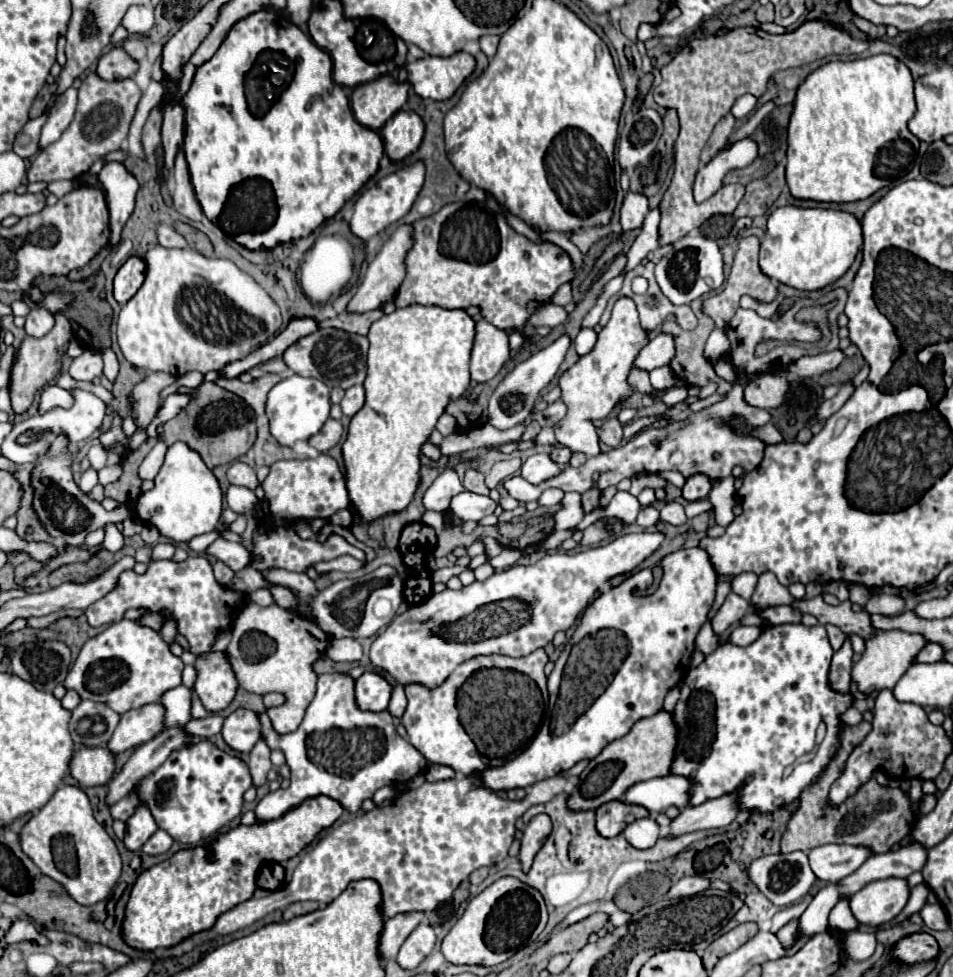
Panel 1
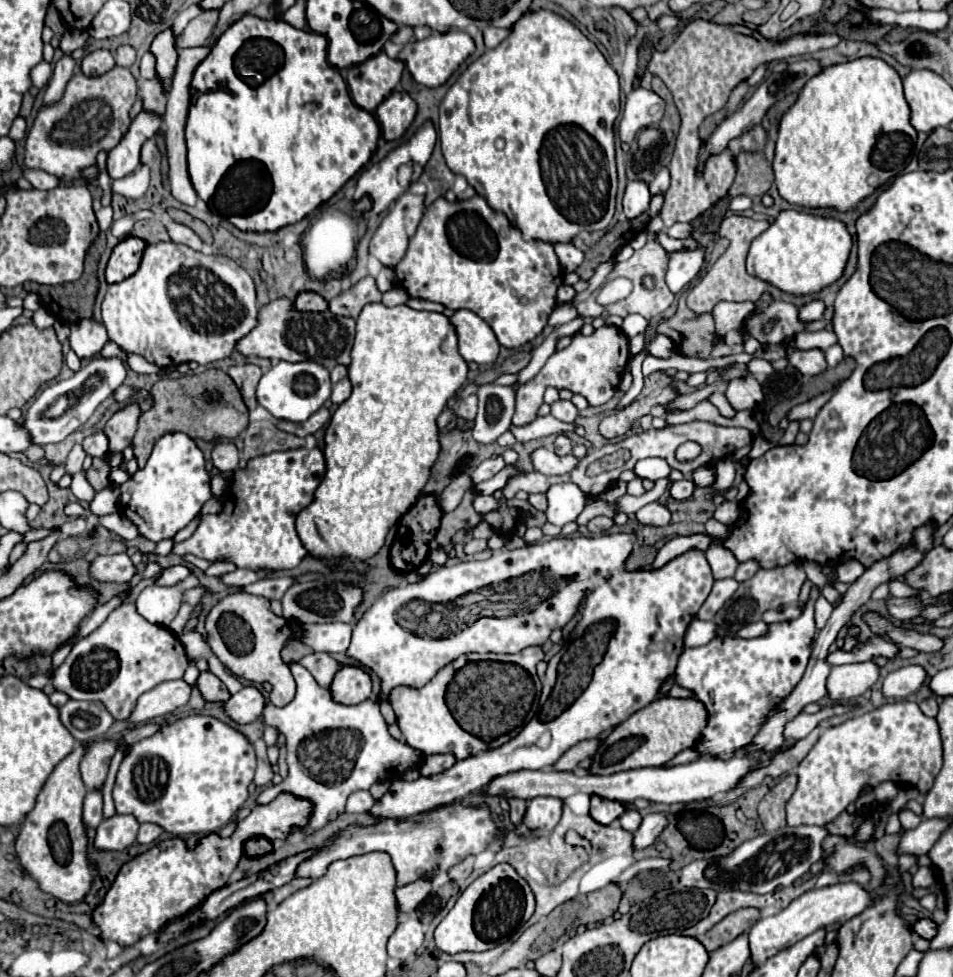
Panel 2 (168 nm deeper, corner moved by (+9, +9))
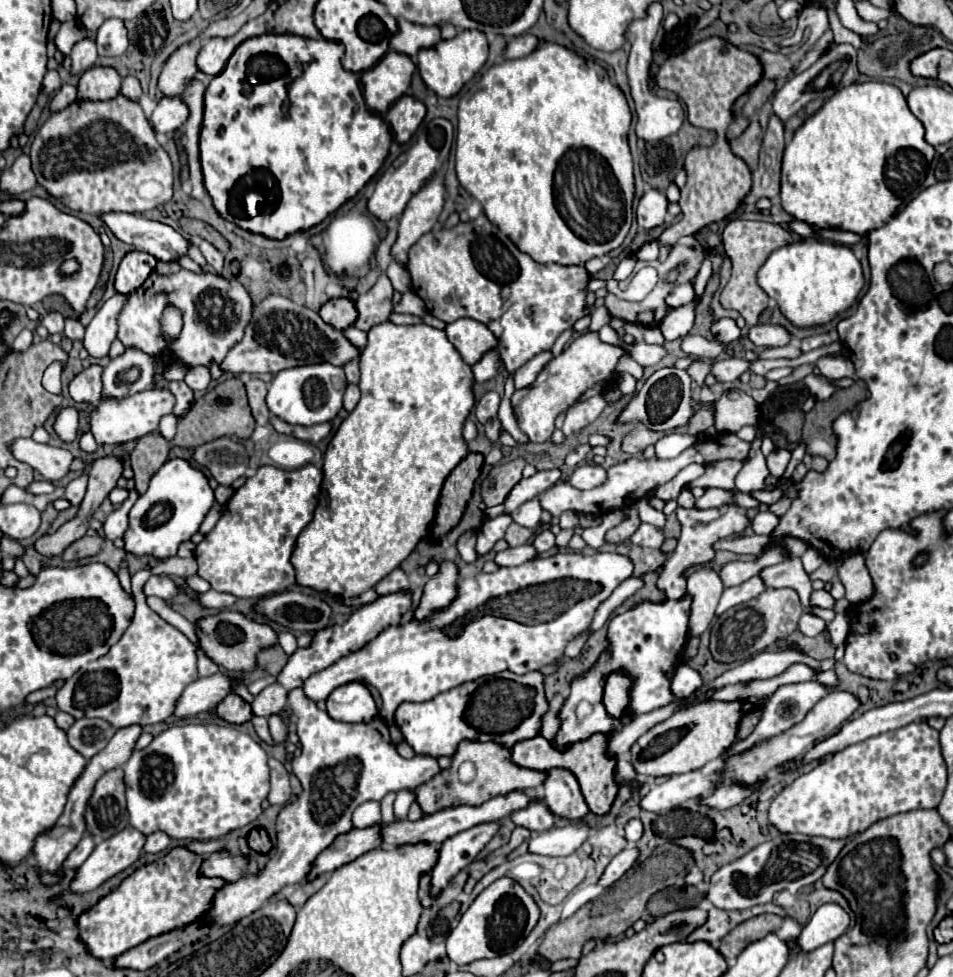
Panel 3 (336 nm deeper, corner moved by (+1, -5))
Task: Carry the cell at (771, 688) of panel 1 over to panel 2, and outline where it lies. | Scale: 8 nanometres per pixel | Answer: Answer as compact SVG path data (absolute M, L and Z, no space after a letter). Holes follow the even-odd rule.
M813 586L809 602L801 618L781 624L771 624L769 634L761 638L713 638L699 648L685 648L679 656L675 682L683 688L695 690L695 696L707 706L709 722L703 730L703 738L695 748L715 758L731 758L735 750L749 744L765 722L769 708L797 686L811 656L811 644L815 640L813 604L819 596L819 588Z

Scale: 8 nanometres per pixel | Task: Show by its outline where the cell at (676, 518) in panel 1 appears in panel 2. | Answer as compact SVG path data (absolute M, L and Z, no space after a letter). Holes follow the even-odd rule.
M651 502L641 510L637 510L635 518L639 524L645 524L645 526L667 526L671 520L671 512L667 510L667 506L659 502Z

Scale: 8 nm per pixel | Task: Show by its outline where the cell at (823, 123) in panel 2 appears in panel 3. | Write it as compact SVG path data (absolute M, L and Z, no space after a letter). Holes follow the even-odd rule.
M855 82L831 96L803 126L783 154L781 172L781 204L795 220L815 224L817 228L847 230L865 234L887 224L893 212L915 198L929 172L935 156L931 144L923 138L923 124L911 114L901 90L887 82Z

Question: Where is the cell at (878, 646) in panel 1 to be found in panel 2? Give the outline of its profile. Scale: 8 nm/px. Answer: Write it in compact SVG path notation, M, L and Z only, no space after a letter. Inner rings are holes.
M859 662L831 668L827 676L827 696L833 702L843 702L861 696L879 678L879 666L875 662Z

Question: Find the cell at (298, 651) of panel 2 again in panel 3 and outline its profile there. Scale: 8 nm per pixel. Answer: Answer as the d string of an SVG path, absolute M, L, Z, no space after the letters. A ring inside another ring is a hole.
M277 644L277 646L269 648L269 650L263 650L257 660L259 660L259 664L261 664L269 674L277 676L277 674L285 668L285 664L287 664L289 658L291 658L291 656L285 654L285 650Z

